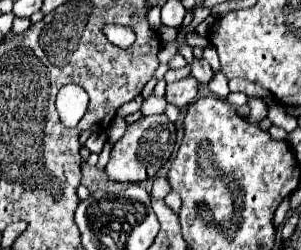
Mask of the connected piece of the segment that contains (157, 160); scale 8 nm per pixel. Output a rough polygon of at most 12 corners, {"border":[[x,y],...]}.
{"border":[[164,113],[128,125],[108,179],[140,183],[170,159],[176,125]]}

